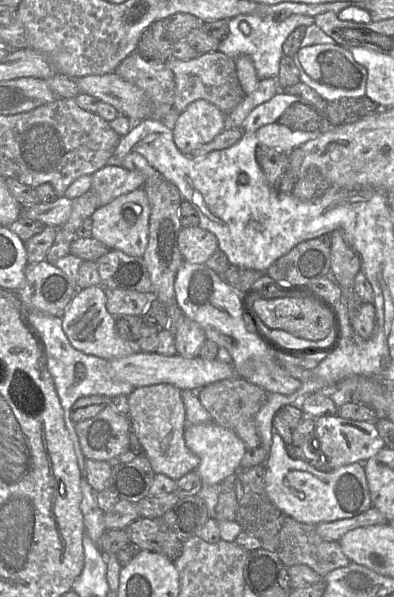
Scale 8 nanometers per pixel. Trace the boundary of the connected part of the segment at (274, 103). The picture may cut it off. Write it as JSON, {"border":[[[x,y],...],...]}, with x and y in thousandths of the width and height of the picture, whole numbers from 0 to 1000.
{"border":[[[708,151],[685,168],[647,179],[622,198],[609,216],[617,221],[650,221],[670,209],[703,204],[716,189],[746,171],[784,171],[759,161]]]}

